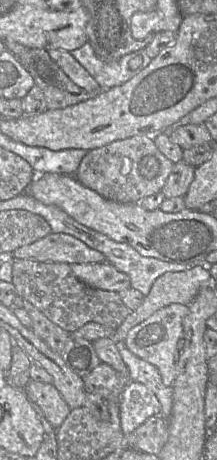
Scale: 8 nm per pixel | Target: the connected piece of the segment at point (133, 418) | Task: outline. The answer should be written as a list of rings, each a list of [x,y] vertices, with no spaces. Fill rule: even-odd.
[[[129,382],[120,400],[120,424],[125,436],[130,435],[151,416],[161,416],[161,403],[144,384]]]

